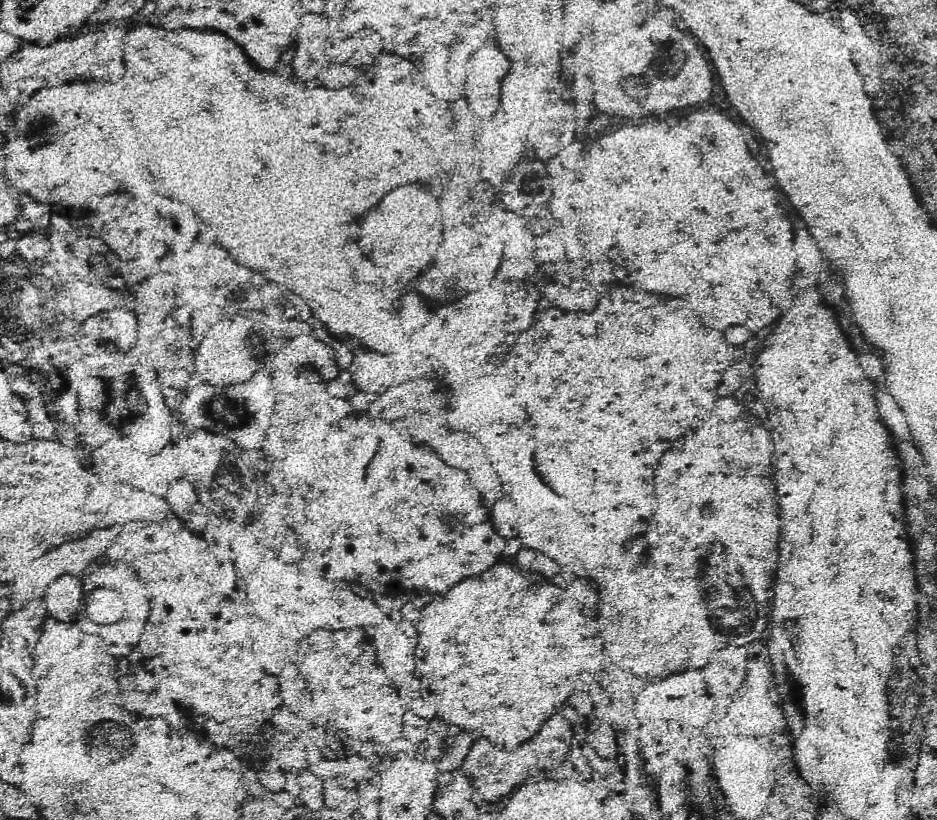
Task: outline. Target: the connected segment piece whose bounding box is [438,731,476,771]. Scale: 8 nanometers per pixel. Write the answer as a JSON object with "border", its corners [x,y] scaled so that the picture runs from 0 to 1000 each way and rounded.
{"border":[[[491,891],[487,904],[482,906],[482,911],[467,926],[470,930],[470,938],[472,940],[480,940],[480,938],[491,938],[495,933],[495,926],[504,911],[504,904],[506,904],[506,894],[504,891]]]}

